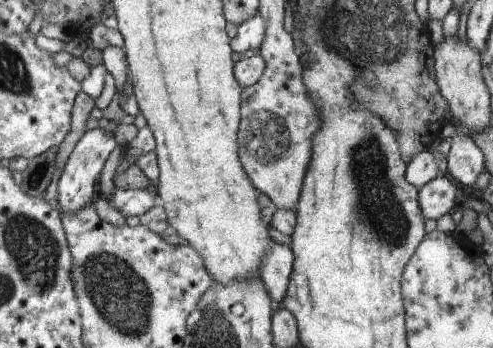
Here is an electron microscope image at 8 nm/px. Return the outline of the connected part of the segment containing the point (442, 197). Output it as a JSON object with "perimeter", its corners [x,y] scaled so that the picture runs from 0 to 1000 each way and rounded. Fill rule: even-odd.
{"perimeter":[[[911,503],[890,506],[862,529],[852,549],[852,592],[860,621],[890,629],[923,595],[927,537]]]}

